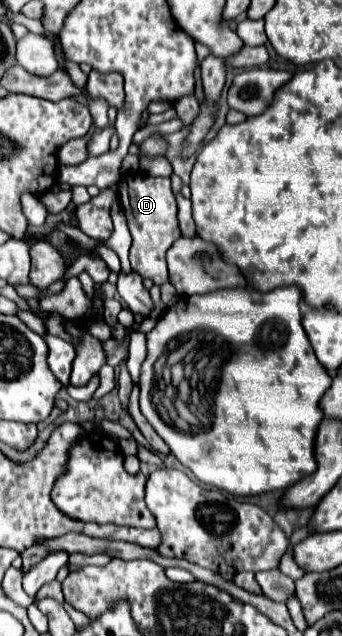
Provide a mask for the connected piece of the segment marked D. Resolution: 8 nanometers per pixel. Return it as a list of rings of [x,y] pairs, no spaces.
[[[125,175],[119,181],[119,201],[127,217],[127,225],[133,237],[129,259],[135,273],[151,279],[155,285],[167,283],[167,249],[181,237],[177,225],[177,201],[171,193],[171,181],[167,177],[149,175]]]

